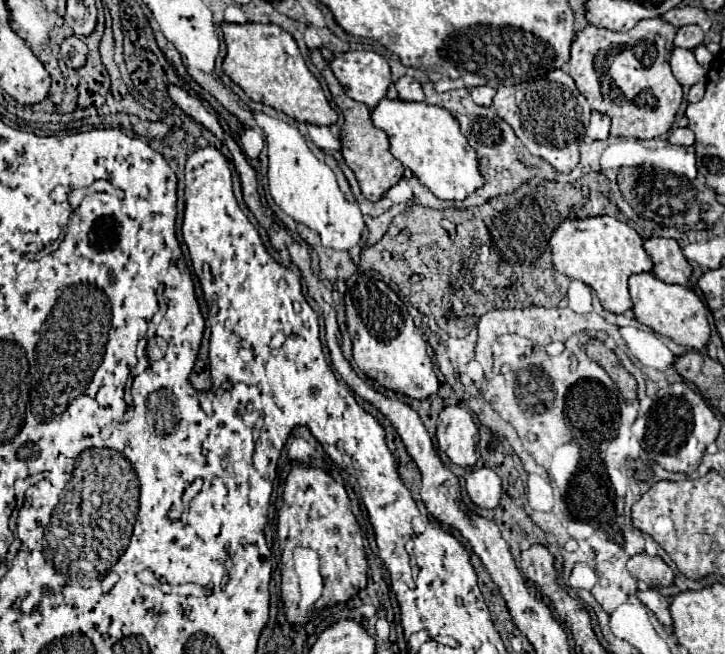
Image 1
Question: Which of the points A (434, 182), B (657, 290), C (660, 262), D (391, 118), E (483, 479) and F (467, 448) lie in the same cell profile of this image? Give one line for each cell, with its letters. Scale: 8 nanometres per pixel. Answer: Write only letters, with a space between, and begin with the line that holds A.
A D
B
C
E
F

